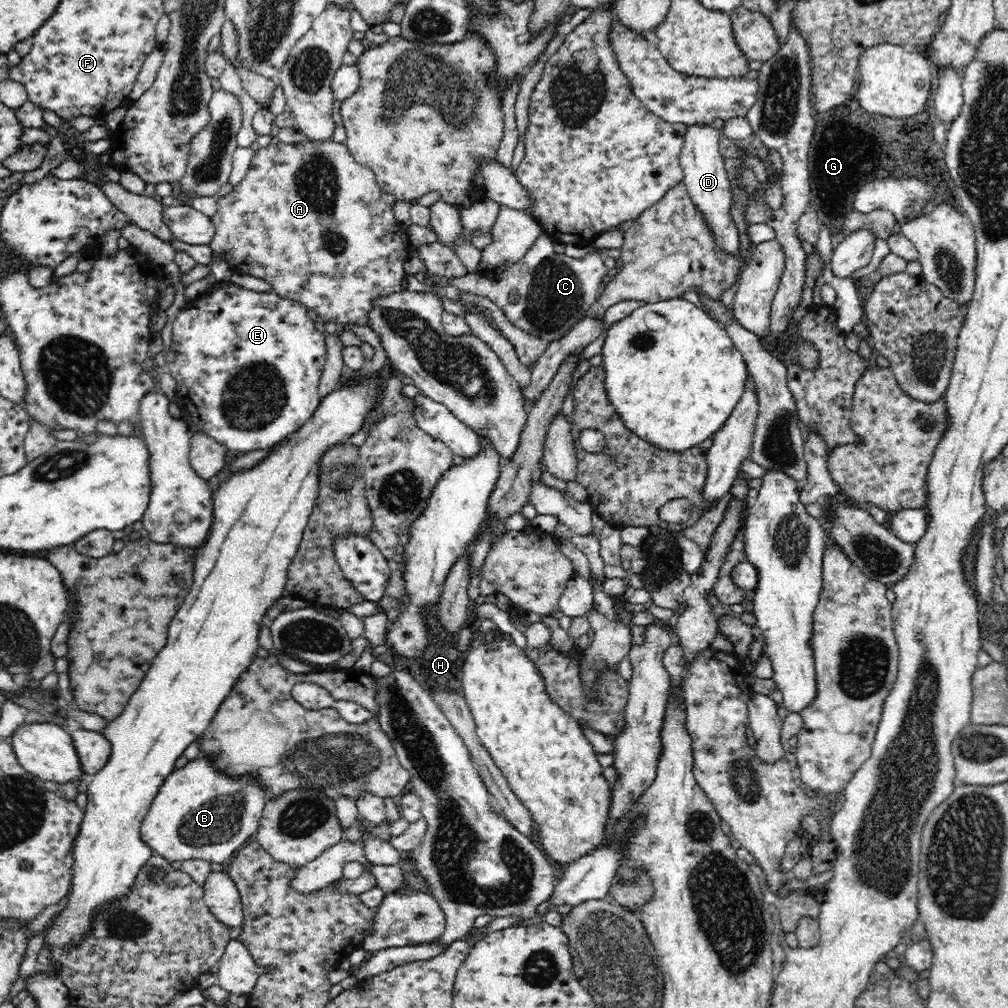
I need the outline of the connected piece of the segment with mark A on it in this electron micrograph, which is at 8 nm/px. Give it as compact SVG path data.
M307 141L301 144L290 145L282 143L261 148L251 158L251 163L245 177L233 190L223 196L217 196L217 211L211 216L215 233L210 246L216 257L228 262L234 273L249 273L254 278L266 280L275 293L282 298L298 302L308 310L314 310L318 319L329 329L340 330L346 325L370 326L370 312L372 312L375 299L382 298L397 292L404 291L402 280L406 277L404 262L408 260L413 249L409 241L406 227L397 222L393 205L382 199L382 190L378 186L376 175L366 165L354 160L346 145L332 141Z

